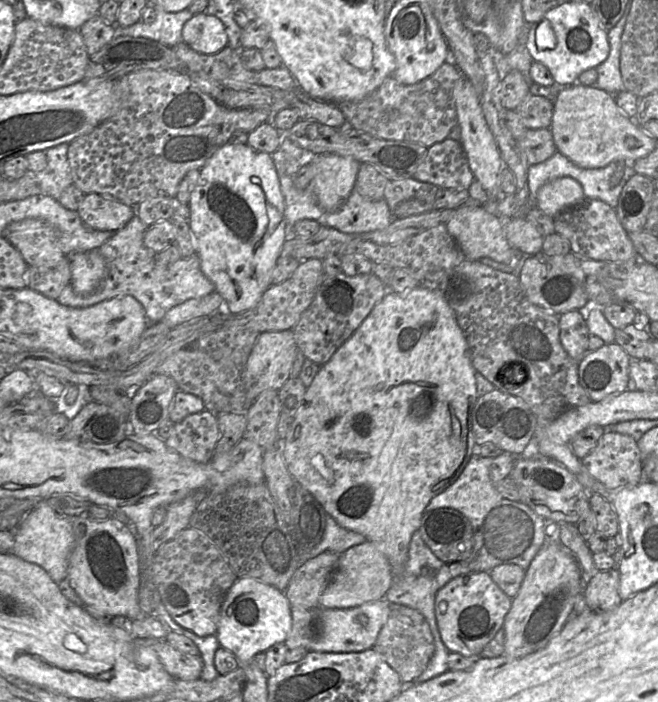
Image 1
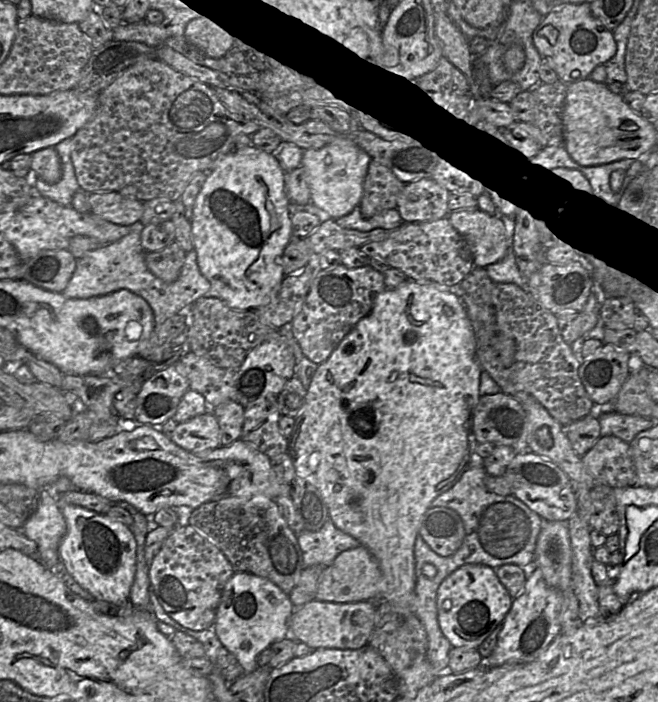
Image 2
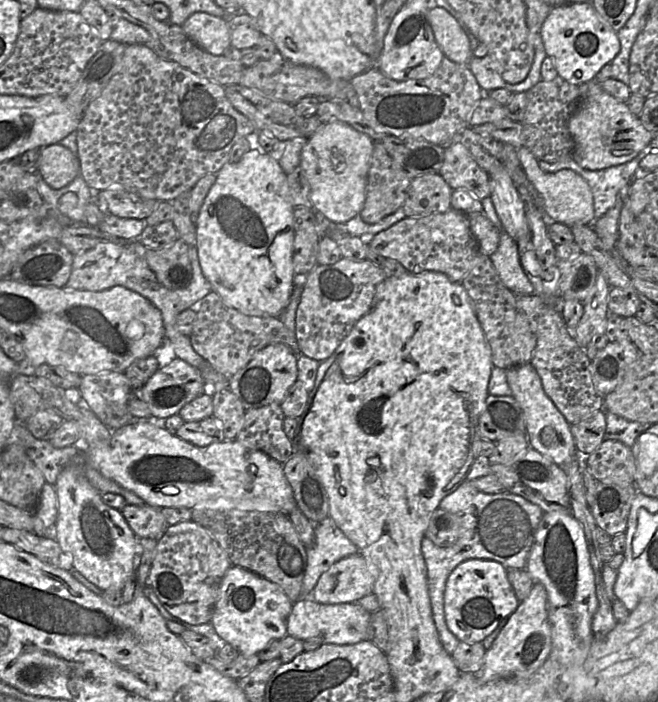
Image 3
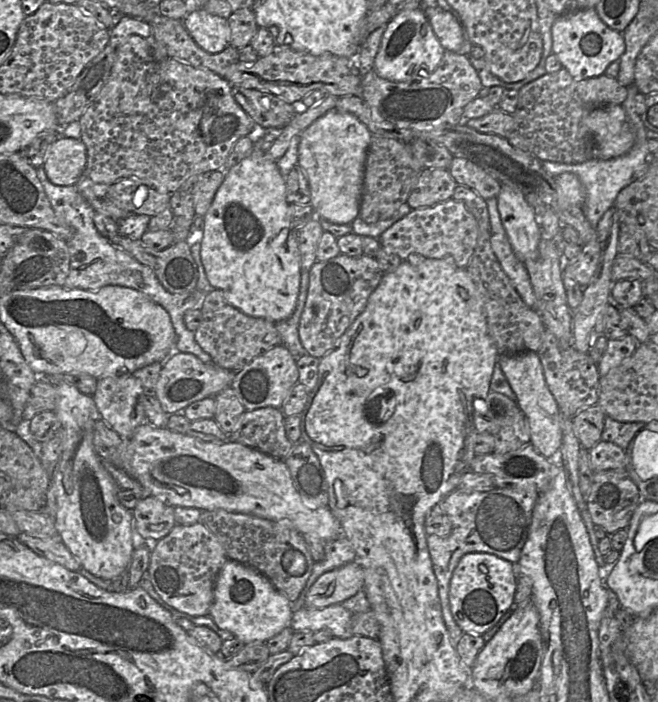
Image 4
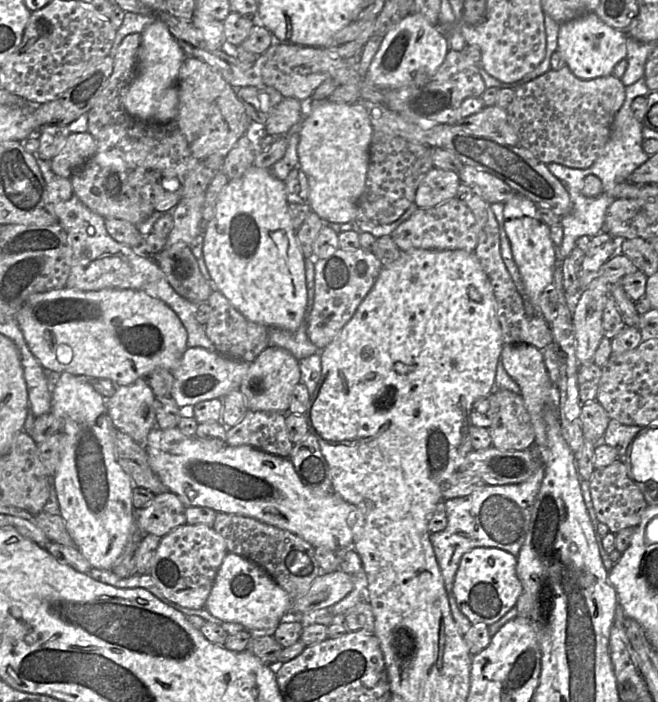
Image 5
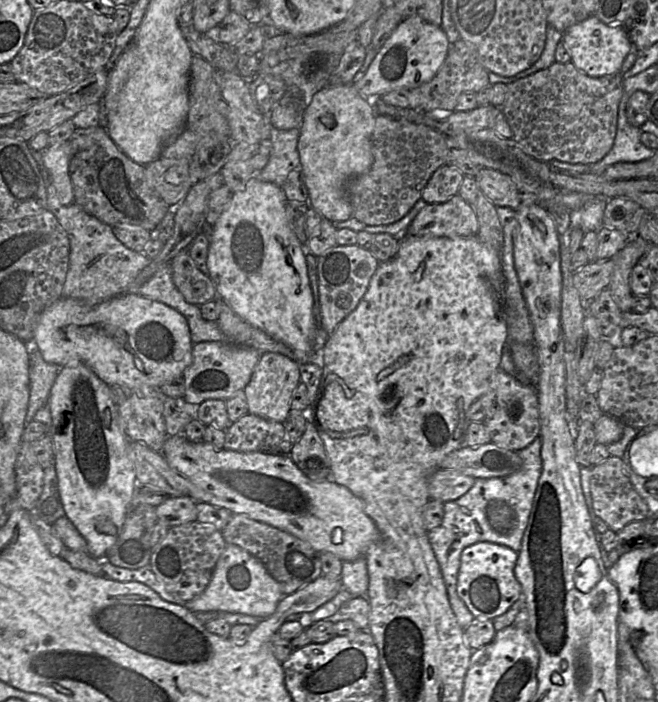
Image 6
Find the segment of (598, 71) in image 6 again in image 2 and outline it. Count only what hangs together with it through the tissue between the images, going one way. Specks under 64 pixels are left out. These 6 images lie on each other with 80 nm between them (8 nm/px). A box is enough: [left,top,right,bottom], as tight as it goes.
[533,3,617,85]

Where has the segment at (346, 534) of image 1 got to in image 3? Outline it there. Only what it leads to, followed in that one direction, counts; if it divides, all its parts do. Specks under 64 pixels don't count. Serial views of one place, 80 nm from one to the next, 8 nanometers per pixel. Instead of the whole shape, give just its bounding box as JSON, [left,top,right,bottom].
[302,517,358,598]

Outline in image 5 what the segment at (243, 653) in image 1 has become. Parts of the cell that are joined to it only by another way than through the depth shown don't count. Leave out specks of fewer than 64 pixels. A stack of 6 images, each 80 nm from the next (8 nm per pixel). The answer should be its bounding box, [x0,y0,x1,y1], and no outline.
[205,553,292,634]

